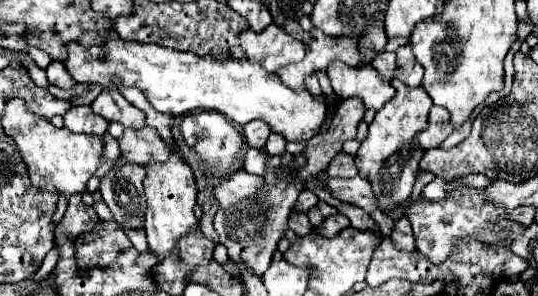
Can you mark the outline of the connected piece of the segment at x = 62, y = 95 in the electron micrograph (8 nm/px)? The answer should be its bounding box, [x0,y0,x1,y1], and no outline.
[49,83,103,106]

